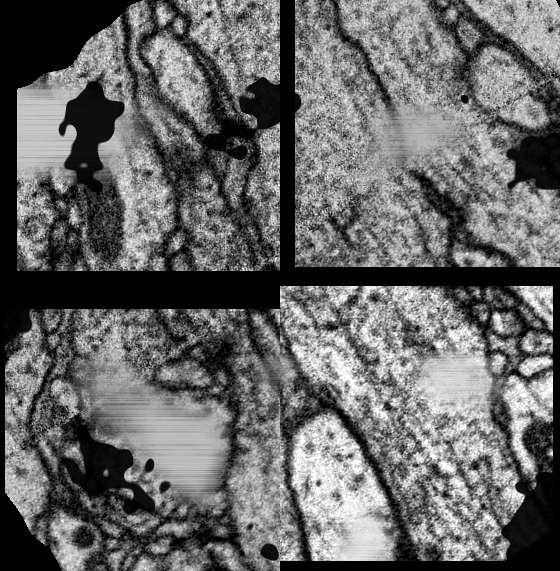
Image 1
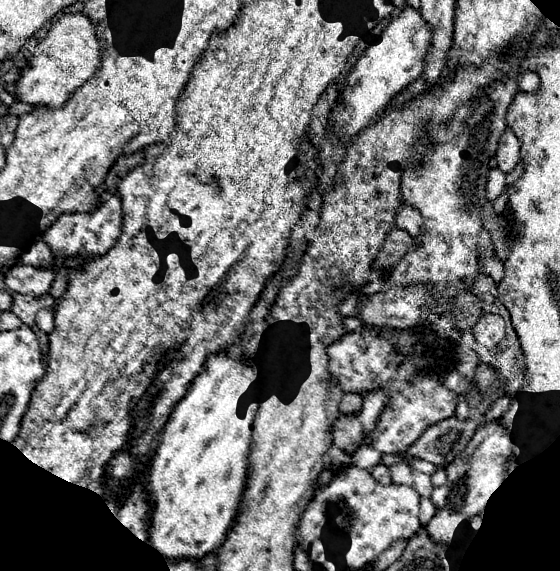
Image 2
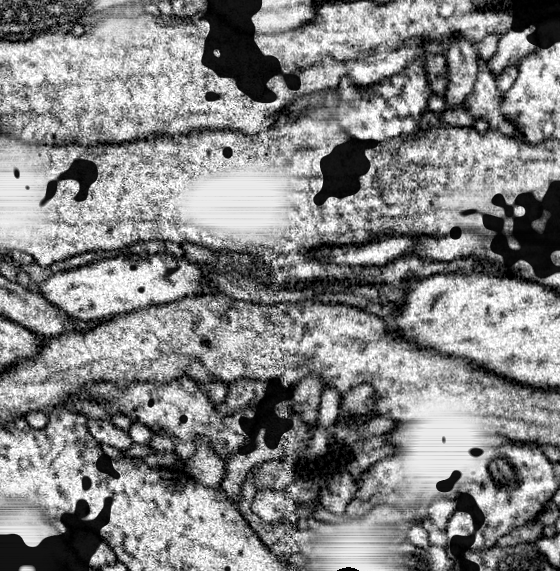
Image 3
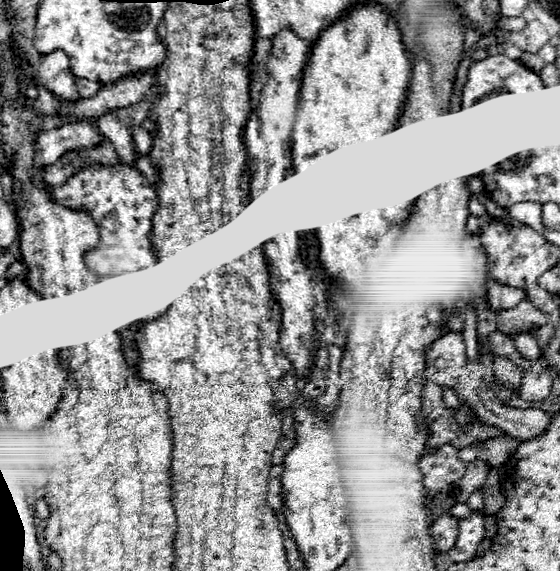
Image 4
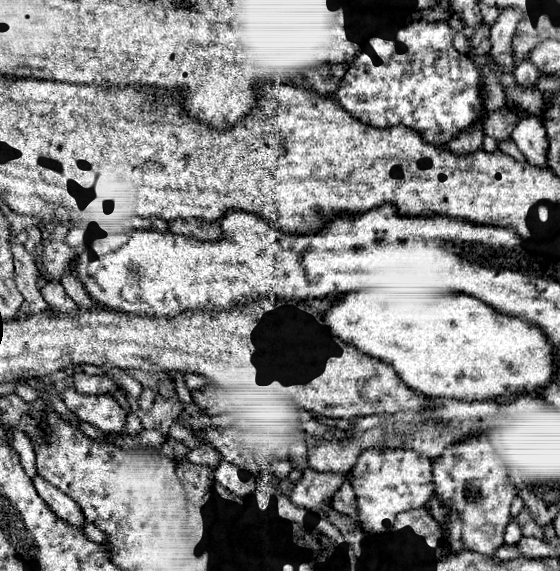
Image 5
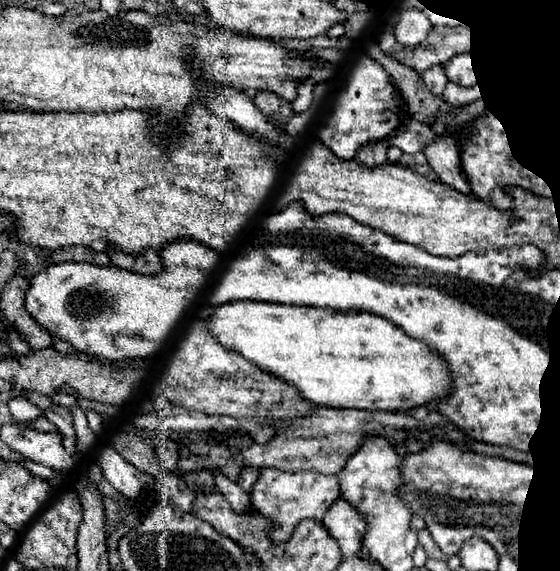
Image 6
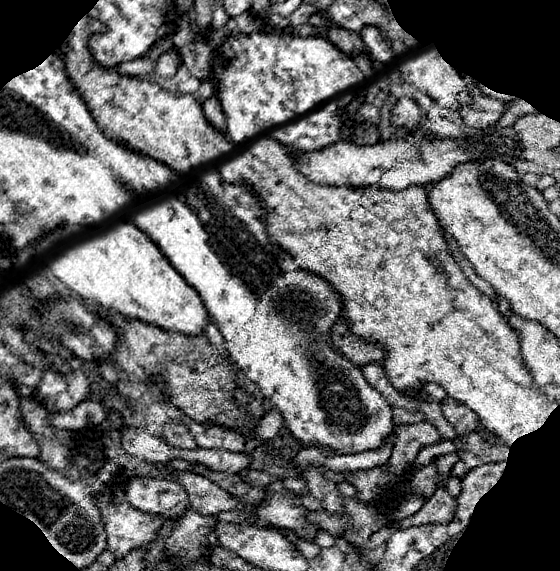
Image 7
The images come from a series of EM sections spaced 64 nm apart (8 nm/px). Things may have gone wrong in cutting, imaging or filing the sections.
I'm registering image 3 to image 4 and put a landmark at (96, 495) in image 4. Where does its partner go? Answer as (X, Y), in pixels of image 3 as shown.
(147, 66)

